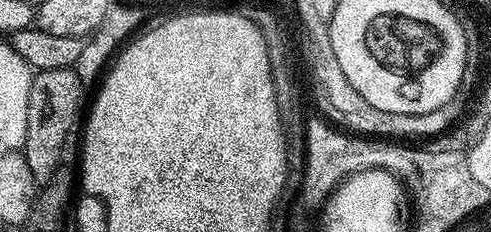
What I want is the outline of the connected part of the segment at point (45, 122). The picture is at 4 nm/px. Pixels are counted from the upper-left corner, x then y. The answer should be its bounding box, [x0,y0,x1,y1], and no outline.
[21,68,85,183]

